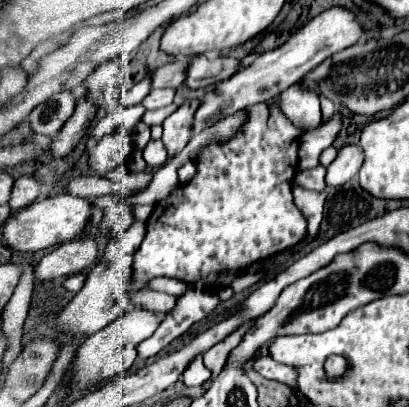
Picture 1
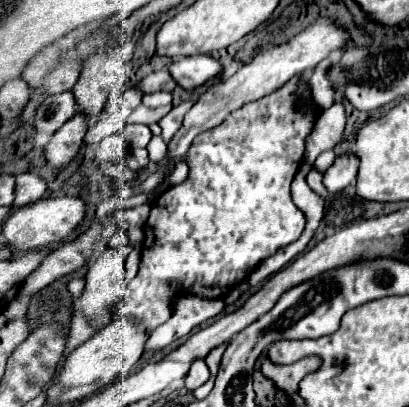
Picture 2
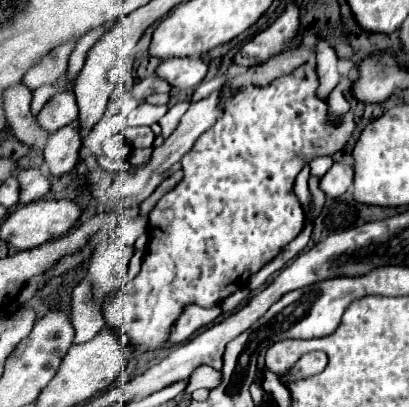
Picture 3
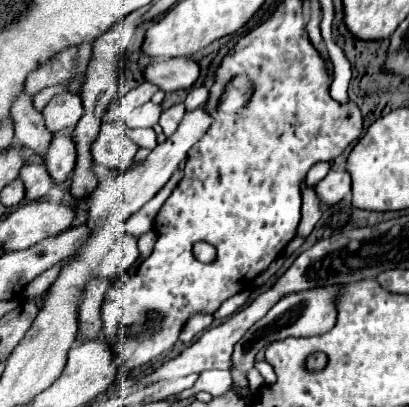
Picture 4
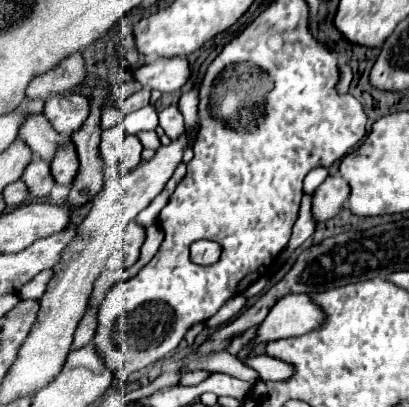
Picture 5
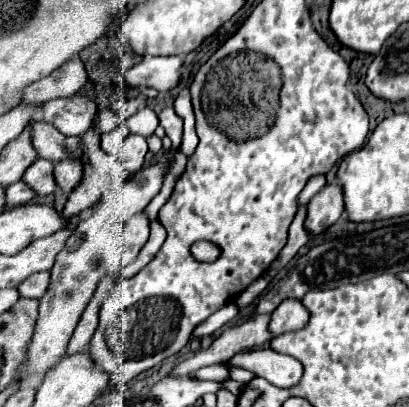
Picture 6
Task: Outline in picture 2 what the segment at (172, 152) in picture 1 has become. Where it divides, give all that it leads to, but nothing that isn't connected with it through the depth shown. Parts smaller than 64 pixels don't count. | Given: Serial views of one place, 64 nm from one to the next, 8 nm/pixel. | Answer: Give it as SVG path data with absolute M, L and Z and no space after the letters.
M190 100L174 106L172 112L166 114L166 116L158 122L160 128L162 128L162 140L164 140L166 144L170 144L170 140L174 138L174 134L182 128L182 120L184 120L184 114L188 112L188 108L190 108Z

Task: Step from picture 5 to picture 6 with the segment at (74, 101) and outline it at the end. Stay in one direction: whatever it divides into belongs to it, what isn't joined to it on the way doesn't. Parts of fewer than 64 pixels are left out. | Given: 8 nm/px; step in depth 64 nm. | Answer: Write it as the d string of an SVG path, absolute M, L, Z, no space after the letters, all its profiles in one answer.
M80 94L70 98L54 98L42 106L44 120L54 124L64 136L84 134L96 116L96 104Z

